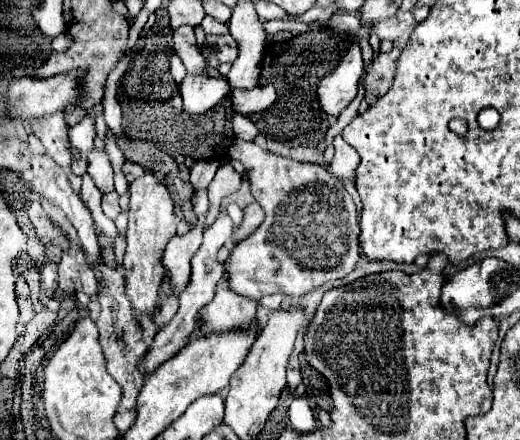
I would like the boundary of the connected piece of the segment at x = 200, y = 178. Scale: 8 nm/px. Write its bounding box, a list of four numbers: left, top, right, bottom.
[190,161,220,191]

